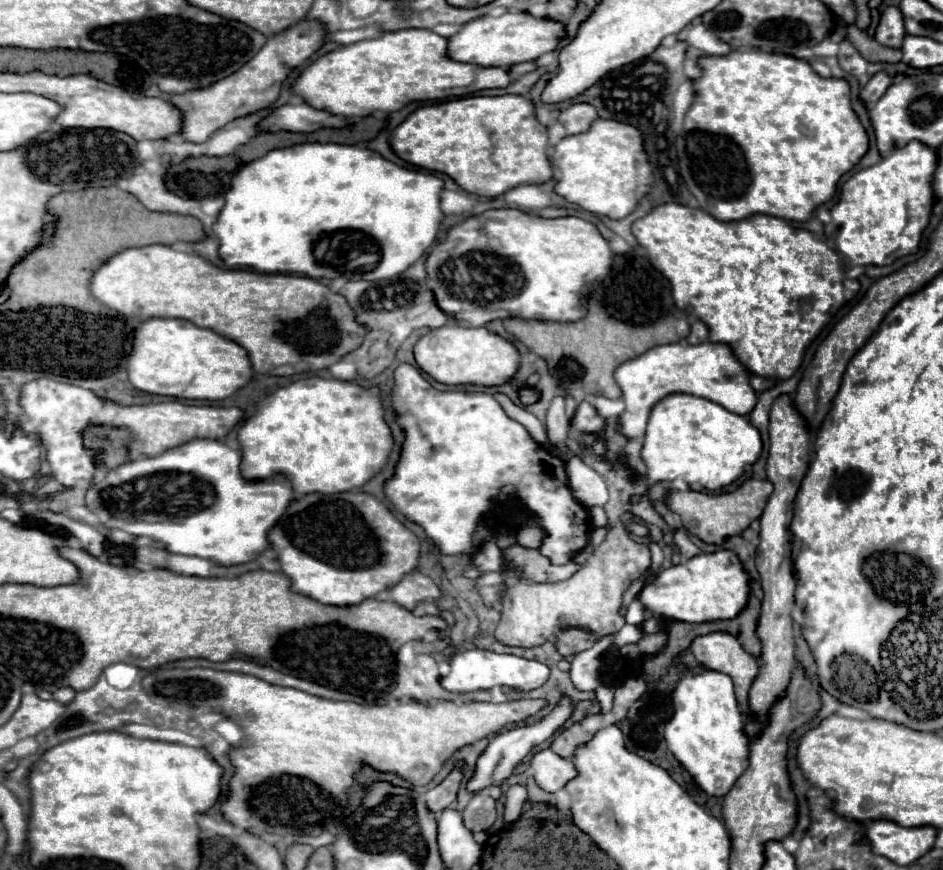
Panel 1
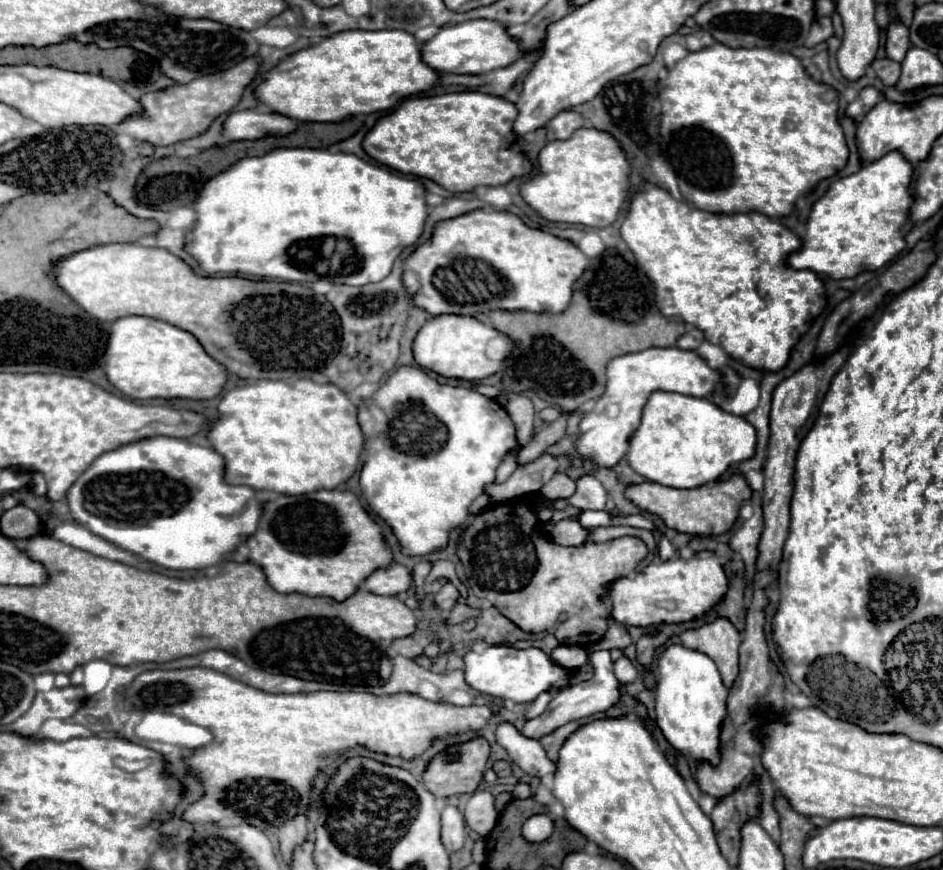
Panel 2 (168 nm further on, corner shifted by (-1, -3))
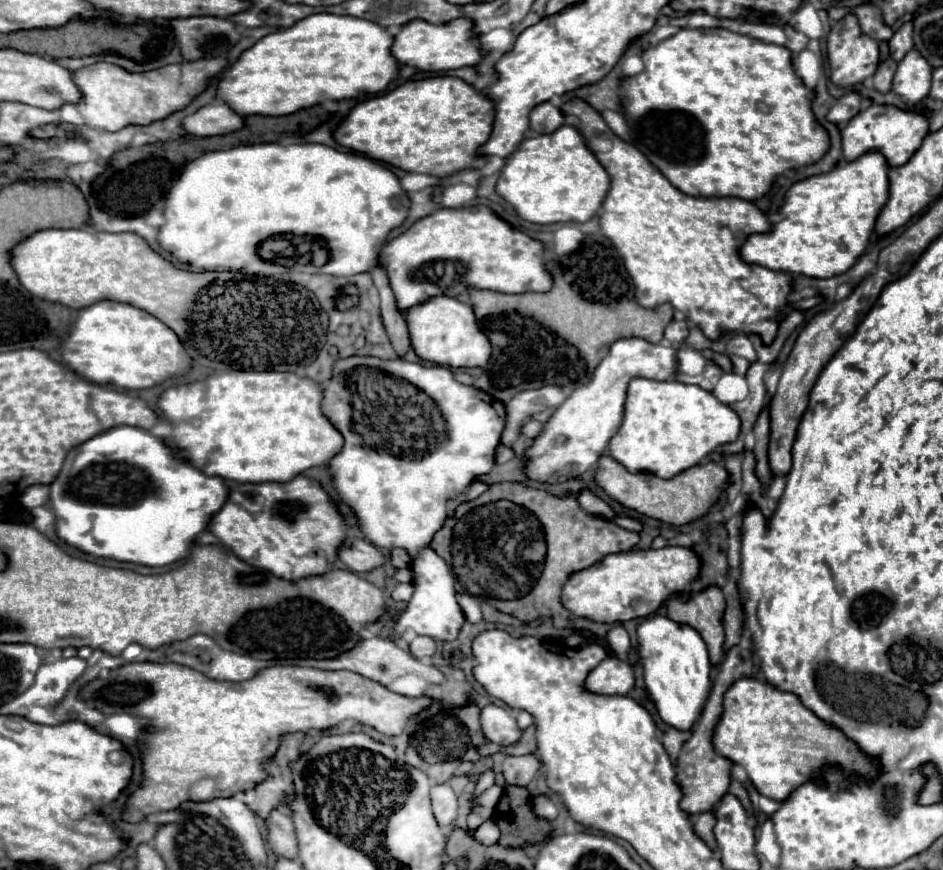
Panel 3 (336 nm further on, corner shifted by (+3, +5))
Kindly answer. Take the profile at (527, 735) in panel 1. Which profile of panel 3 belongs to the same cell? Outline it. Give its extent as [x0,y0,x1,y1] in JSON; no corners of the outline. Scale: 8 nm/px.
[583,657,633,695]

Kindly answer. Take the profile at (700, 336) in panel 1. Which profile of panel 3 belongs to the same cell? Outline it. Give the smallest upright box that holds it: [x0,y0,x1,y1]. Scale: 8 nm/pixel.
[665,321,689,343]

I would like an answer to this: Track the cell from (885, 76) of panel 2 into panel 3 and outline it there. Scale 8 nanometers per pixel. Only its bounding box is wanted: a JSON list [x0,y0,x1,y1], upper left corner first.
[873,59,897,91]

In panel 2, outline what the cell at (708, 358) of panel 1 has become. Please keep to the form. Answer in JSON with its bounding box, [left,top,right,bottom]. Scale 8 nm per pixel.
[575,347,721,467]

